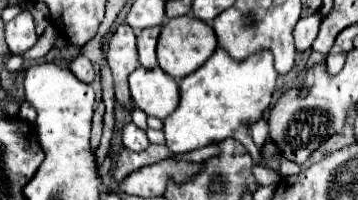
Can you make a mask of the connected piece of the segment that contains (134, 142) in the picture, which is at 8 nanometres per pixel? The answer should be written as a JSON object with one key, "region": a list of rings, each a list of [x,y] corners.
{"region":[[[132,121],[122,129],[122,143],[126,149],[132,149],[132,151],[142,151],[142,147],[146,147],[148,137],[142,129],[138,129]]]}

